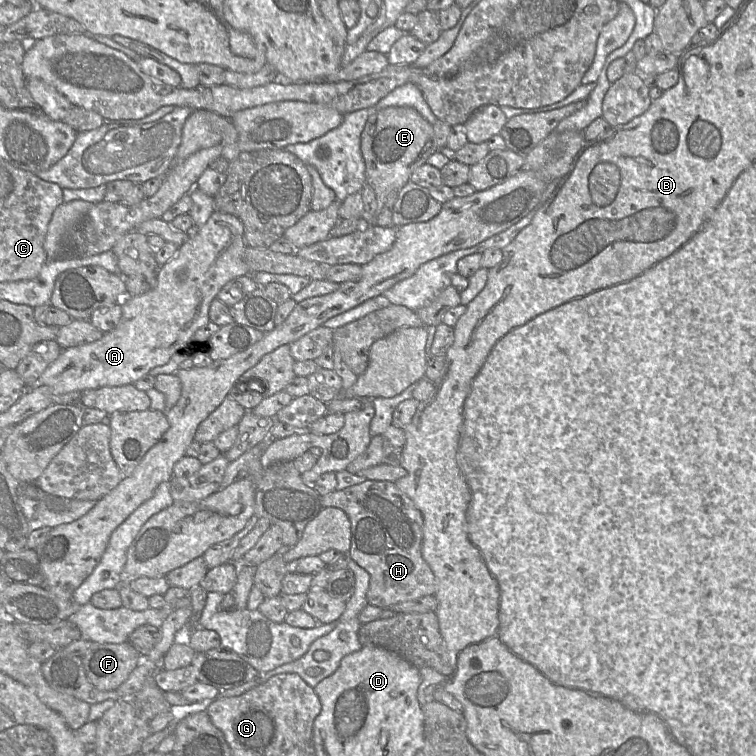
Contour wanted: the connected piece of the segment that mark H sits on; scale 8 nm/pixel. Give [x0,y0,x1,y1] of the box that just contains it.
[321,480,436,608]

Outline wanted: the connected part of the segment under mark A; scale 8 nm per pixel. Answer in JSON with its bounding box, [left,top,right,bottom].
[37,211,250,395]

